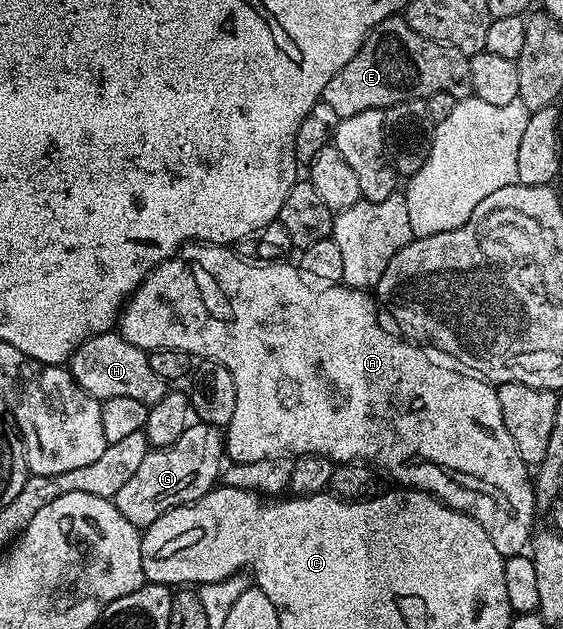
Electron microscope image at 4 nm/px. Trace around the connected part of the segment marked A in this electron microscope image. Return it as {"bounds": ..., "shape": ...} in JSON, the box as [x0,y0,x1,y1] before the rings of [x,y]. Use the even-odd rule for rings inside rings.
{"bounds":[119,244,535,556],"shape":[[[186,244],[172,254],[165,262],[161,262],[147,277],[144,282],[138,284],[136,290],[133,291],[128,302],[125,303],[119,315],[119,333],[121,337],[126,338],[131,344],[135,344],[143,351],[162,350],[163,348],[175,348],[187,352],[194,359],[208,360],[210,362],[218,362],[223,364],[223,368],[227,368],[227,372],[231,372],[231,376],[235,380],[235,416],[229,422],[227,429],[224,431],[223,437],[225,439],[224,453],[227,455],[230,463],[234,462],[254,462],[255,460],[263,460],[264,458],[279,458],[282,456],[300,456],[302,454],[318,454],[324,458],[331,459],[334,464],[357,464],[365,463],[372,464],[378,471],[386,470],[391,477],[394,478],[394,483],[400,484],[405,488],[412,488],[415,490],[424,490],[425,493],[433,495],[434,498],[450,506],[453,510],[462,510],[467,516],[475,519],[483,528],[483,532],[487,532],[487,536],[491,536],[491,544],[495,544],[495,548],[499,548],[499,552],[503,556],[511,554],[522,553],[530,545],[531,539],[535,533],[535,525],[533,526],[533,514],[535,515],[535,495],[533,493],[534,479],[531,477],[530,467],[523,460],[523,456],[519,456],[519,448],[515,448],[515,440],[511,440],[511,432],[507,432],[507,428],[503,424],[503,412],[499,408],[499,396],[496,389],[490,383],[486,382],[484,378],[472,373],[462,372],[460,369],[448,370],[445,366],[440,366],[437,362],[432,362],[427,355],[424,354],[420,345],[414,344],[412,341],[404,340],[400,342],[393,334],[388,334],[383,327],[377,323],[377,309],[379,310],[378,303],[366,291],[354,290],[351,286],[344,284],[325,284],[320,288],[322,290],[312,290],[308,286],[310,283],[303,277],[302,271],[296,265],[288,266],[288,261],[282,260],[279,262],[245,262],[241,257],[236,254],[229,246],[214,246],[212,244]],[[333,386],[337,390],[341,390],[341,394],[346,398],[349,403],[346,404],[342,410],[336,410],[333,407]]]}

